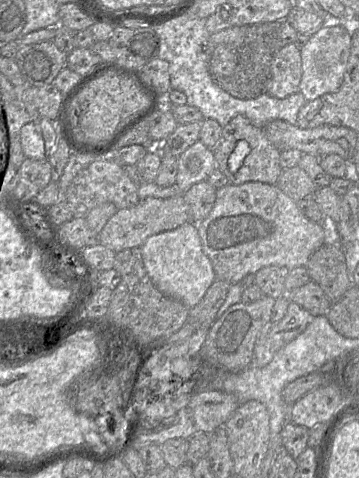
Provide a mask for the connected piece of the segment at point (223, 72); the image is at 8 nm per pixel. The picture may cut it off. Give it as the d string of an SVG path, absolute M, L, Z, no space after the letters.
M285 20L264 22L244 26L231 26L216 33L211 33L204 45L204 56L212 80L231 96L248 100L267 93L271 79L271 65L276 53L288 44L295 43L298 32Z

